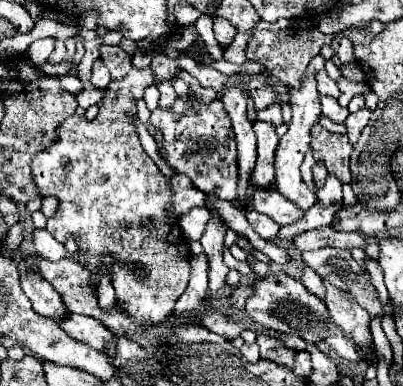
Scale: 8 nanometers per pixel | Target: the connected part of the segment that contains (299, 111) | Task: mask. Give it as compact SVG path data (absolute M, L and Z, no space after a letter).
M317 55L311 59L309 67L307 67L307 75L303 77L303 83L299 89L289 88L289 103L291 103L291 109L293 109L293 119L289 123L289 131L281 137L279 141L279 147L277 147L277 157L275 157L275 171L277 171L277 177L275 177L275 183L277 183L277 191L291 199L293 203L297 203L301 209L309 209L313 205L319 203L319 197L309 191L309 187L303 183L301 179L301 173L299 173L299 167L303 163L303 157L305 157L305 151L309 149L309 141L311 141L311 127L317 123L319 115L321 115L321 103L319 103L319 92L316 87L315 75L319 73L319 69L323 69L325 65L325 59L323 55Z

